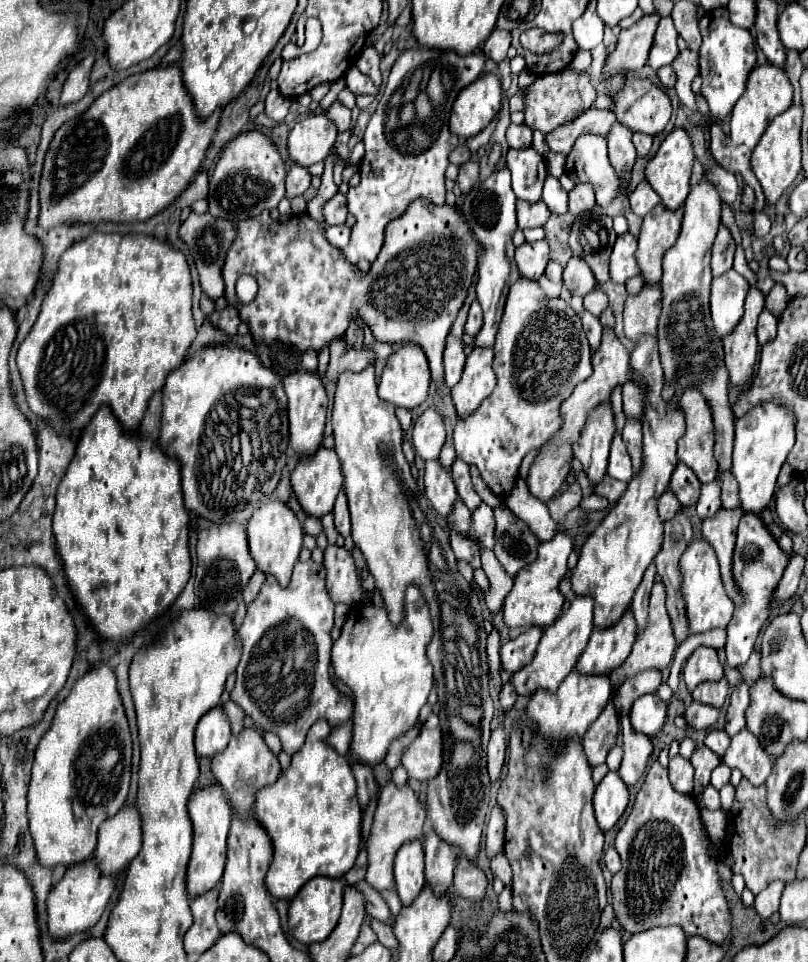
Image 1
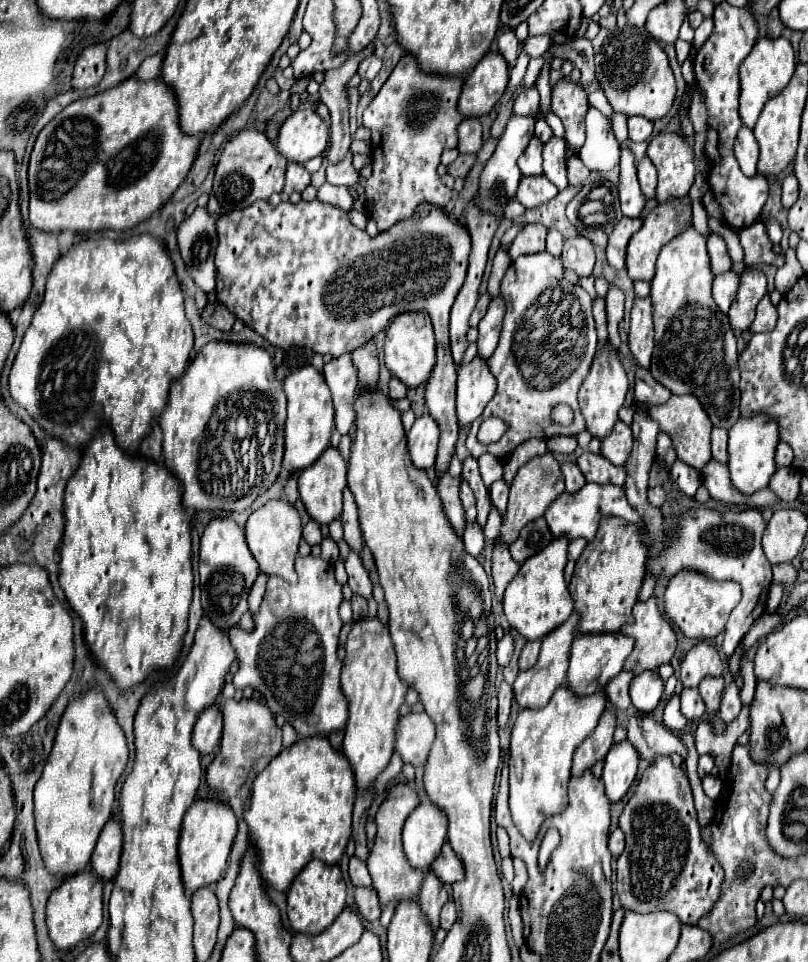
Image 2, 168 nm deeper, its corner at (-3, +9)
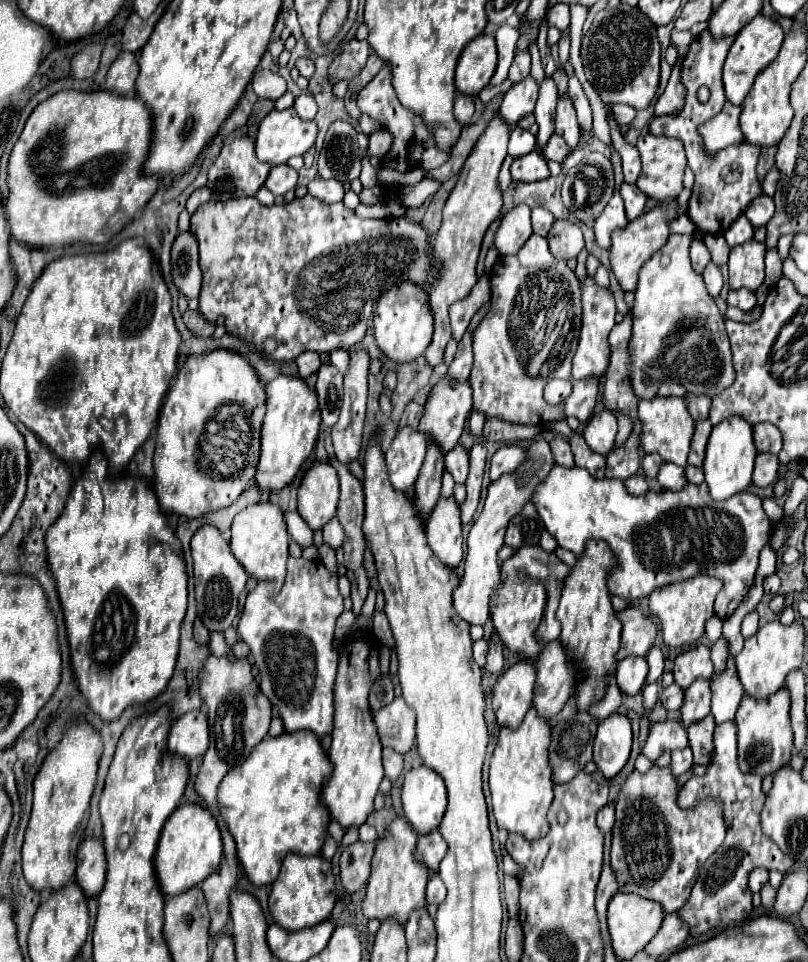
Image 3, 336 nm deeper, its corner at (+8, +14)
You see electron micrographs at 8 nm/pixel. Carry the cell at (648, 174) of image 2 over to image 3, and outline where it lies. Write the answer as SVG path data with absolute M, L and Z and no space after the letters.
M612 111L608 118L610 125L610 137L614 148L620 152L622 156L622 170L624 170L624 182L628 184L636 184L636 178L640 176L640 154L634 146L626 144L622 134L620 134L619 127L615 121Z

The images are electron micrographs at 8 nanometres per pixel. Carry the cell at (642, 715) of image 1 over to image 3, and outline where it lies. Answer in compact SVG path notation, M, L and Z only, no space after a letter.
M624 658L616 666L616 684L628 696L642 692L648 676L648 664L644 658Z

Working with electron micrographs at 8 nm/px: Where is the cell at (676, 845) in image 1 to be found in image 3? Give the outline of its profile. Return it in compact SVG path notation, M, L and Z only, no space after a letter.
M652 764L648 772L634 770L622 784L620 794L616 798L616 826L612 830L612 854L610 866L616 874L616 882L622 892L636 894L654 902L660 902L664 912L678 912L692 892L692 886L698 878L698 868L720 848L726 836L722 808L720 804L706 800L704 806L694 810L684 810L678 806L678 778L670 768L662 768Z

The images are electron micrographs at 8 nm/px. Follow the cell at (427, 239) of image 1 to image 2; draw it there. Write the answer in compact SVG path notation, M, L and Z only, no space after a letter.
M257 201L253 207L221 215L217 219L217 237L215 291L219 303L223 303L237 319L279 349L303 347L313 353L329 353L339 357L343 353L353 353L361 347L361 343L367 343L379 331L387 329L397 313L427 311L431 315L437 337L437 363L425 387L425 403L429 415L437 421L441 431L435 471L437 477L445 473L455 453L459 433L455 415L457 365L449 347L449 311L465 281L471 251L471 237L467 229L461 223L451 221L443 209L421 205L417 215L367 241L367 231L357 229L351 223L349 213L333 205L325 205L321 201L301 201L297 205L281 203L279 207L271 207L267 201Z

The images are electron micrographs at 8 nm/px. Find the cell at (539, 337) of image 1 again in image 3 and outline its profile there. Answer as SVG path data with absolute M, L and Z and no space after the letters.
M532 234L518 254L498 258L490 272L490 284L490 312L474 332L474 366L470 374L470 384L474 390L474 410L484 414L486 418L498 418L522 426L558 422L568 416L576 416L582 424L588 422L594 414L600 382L572 382L572 394L564 400L562 406L548 406L542 398L542 390L548 380L570 380L570 364L578 346L582 326L582 290L574 272L566 266L566 262L556 260L550 254L546 238Z

